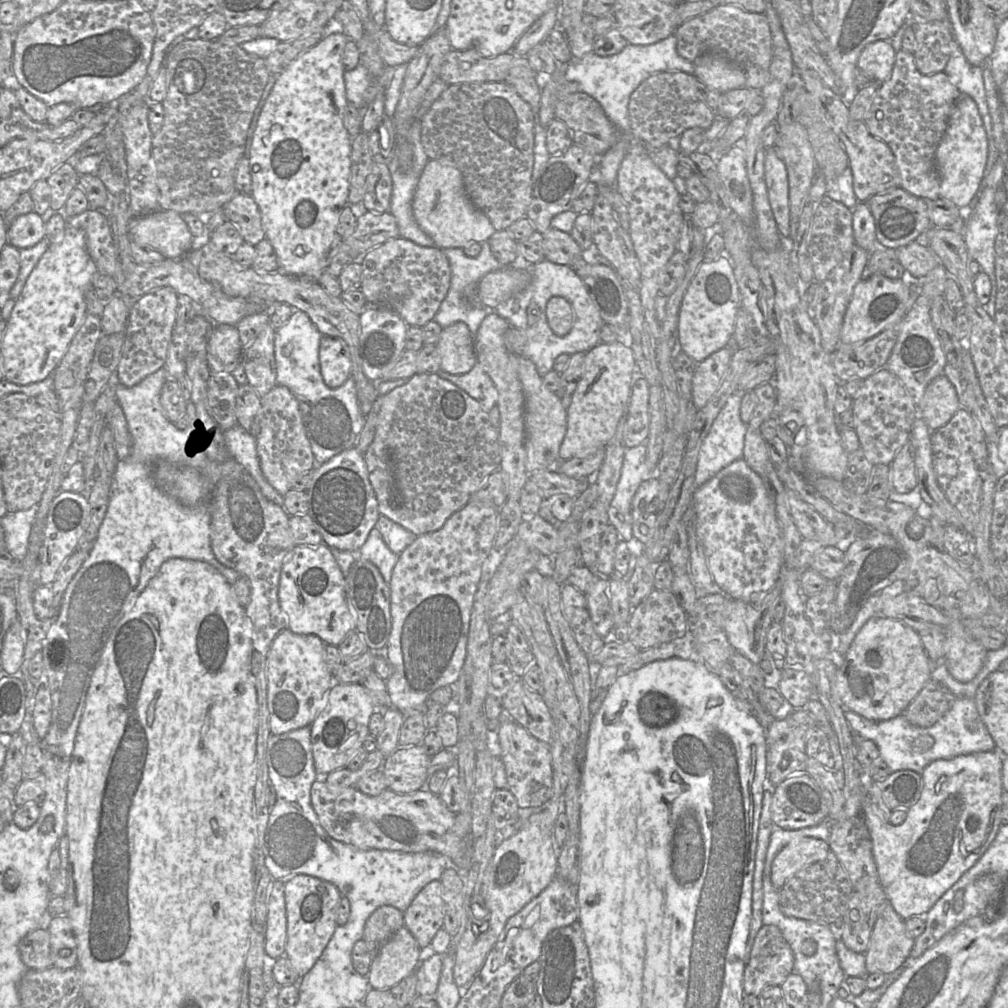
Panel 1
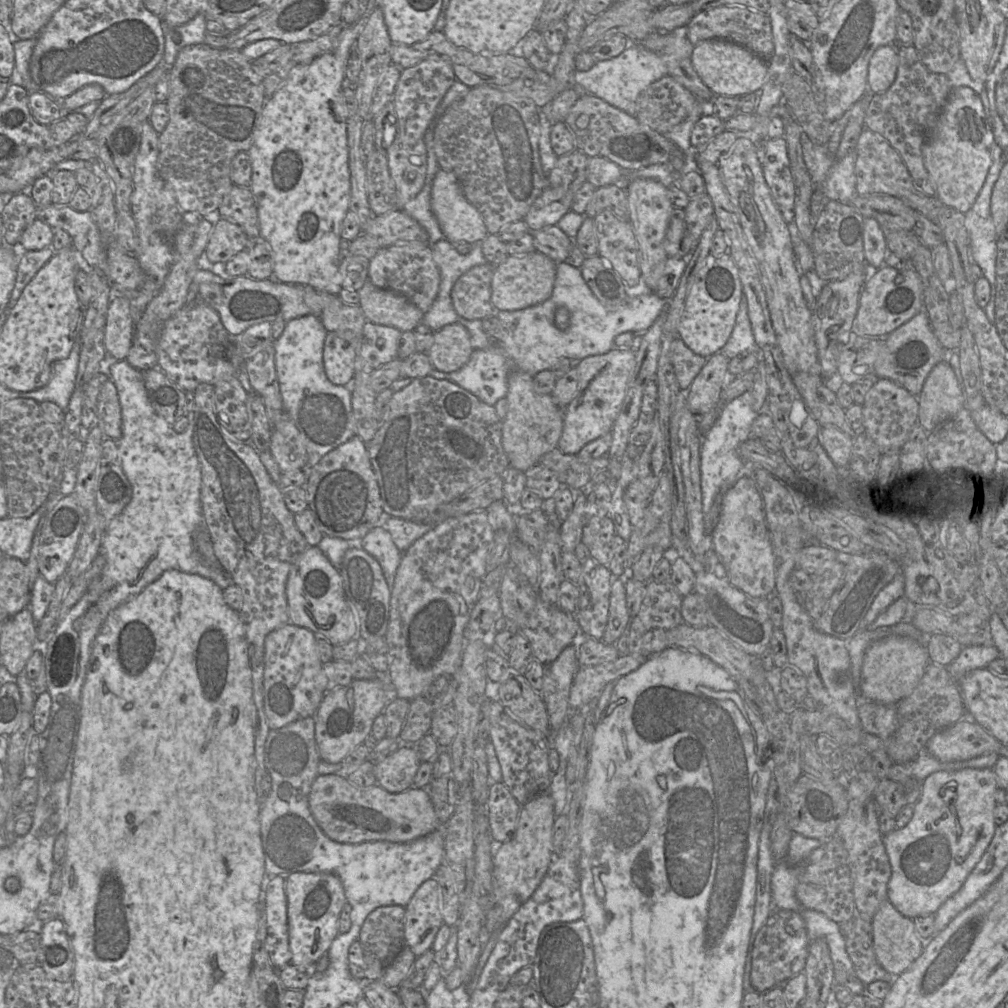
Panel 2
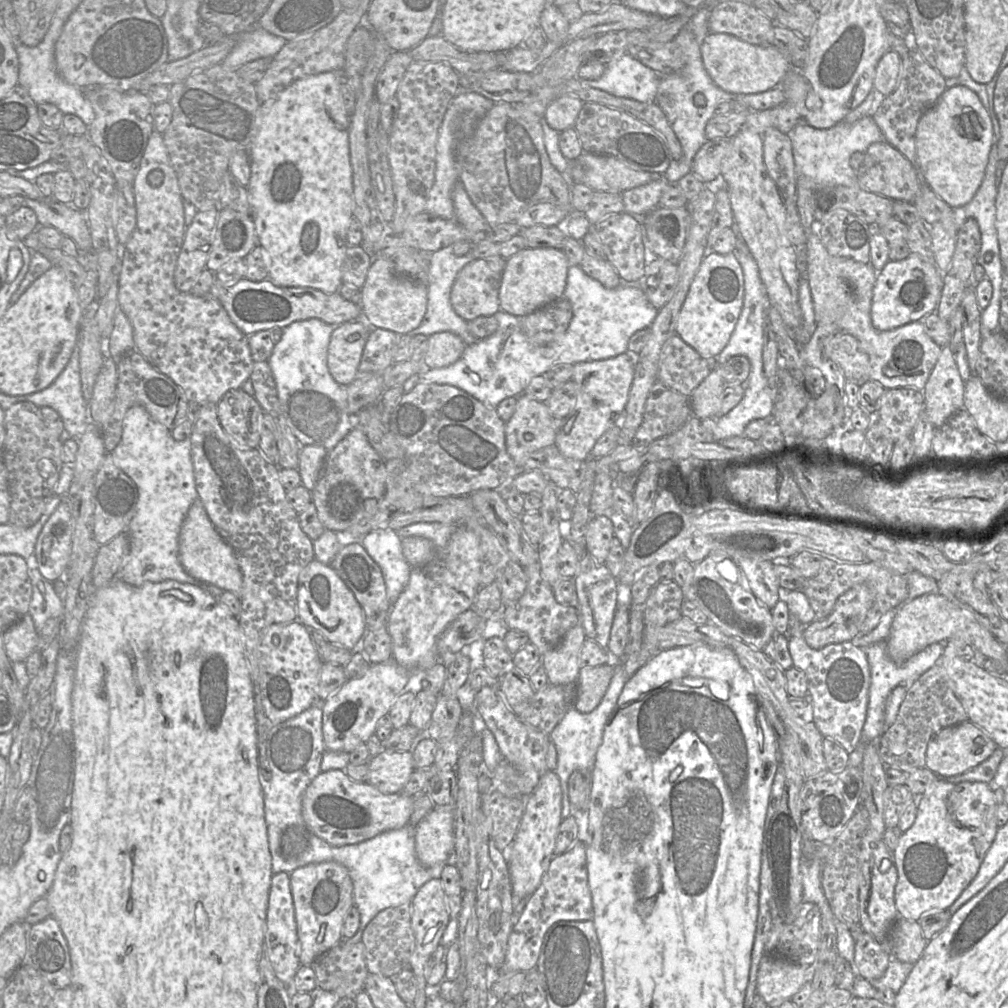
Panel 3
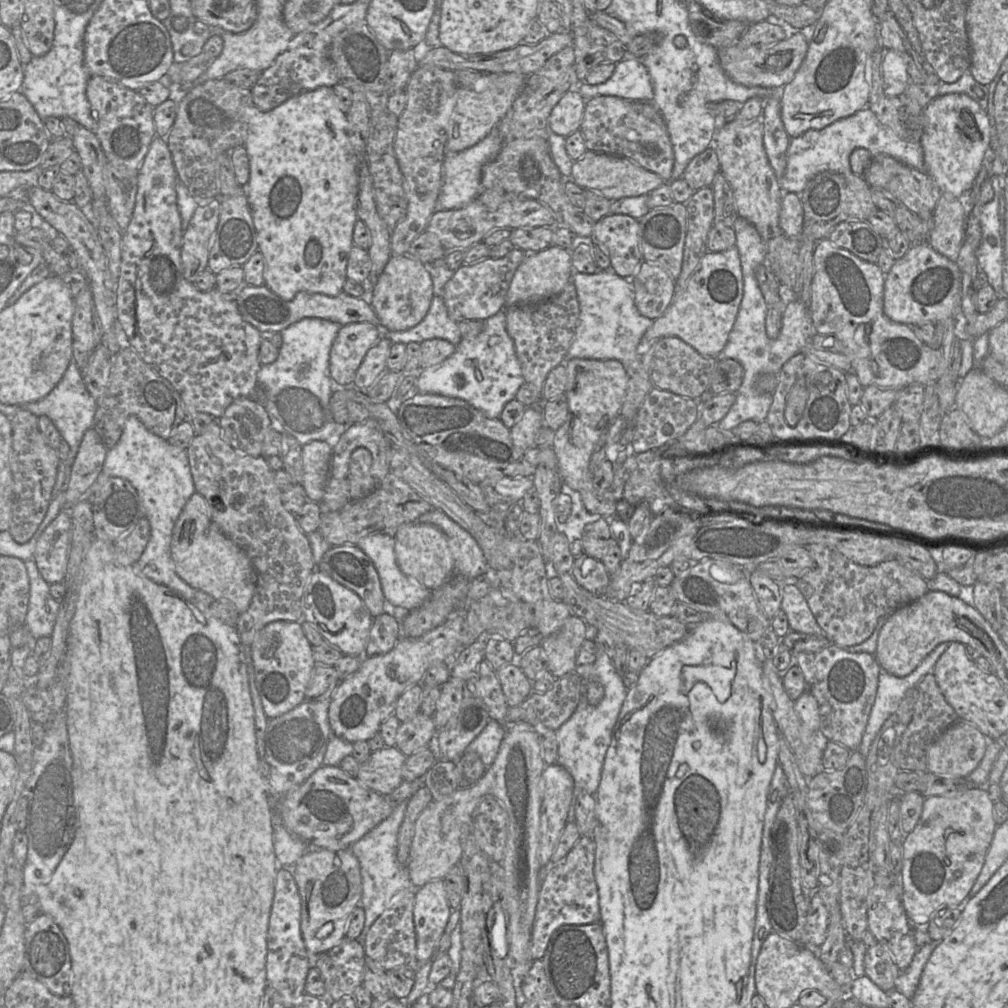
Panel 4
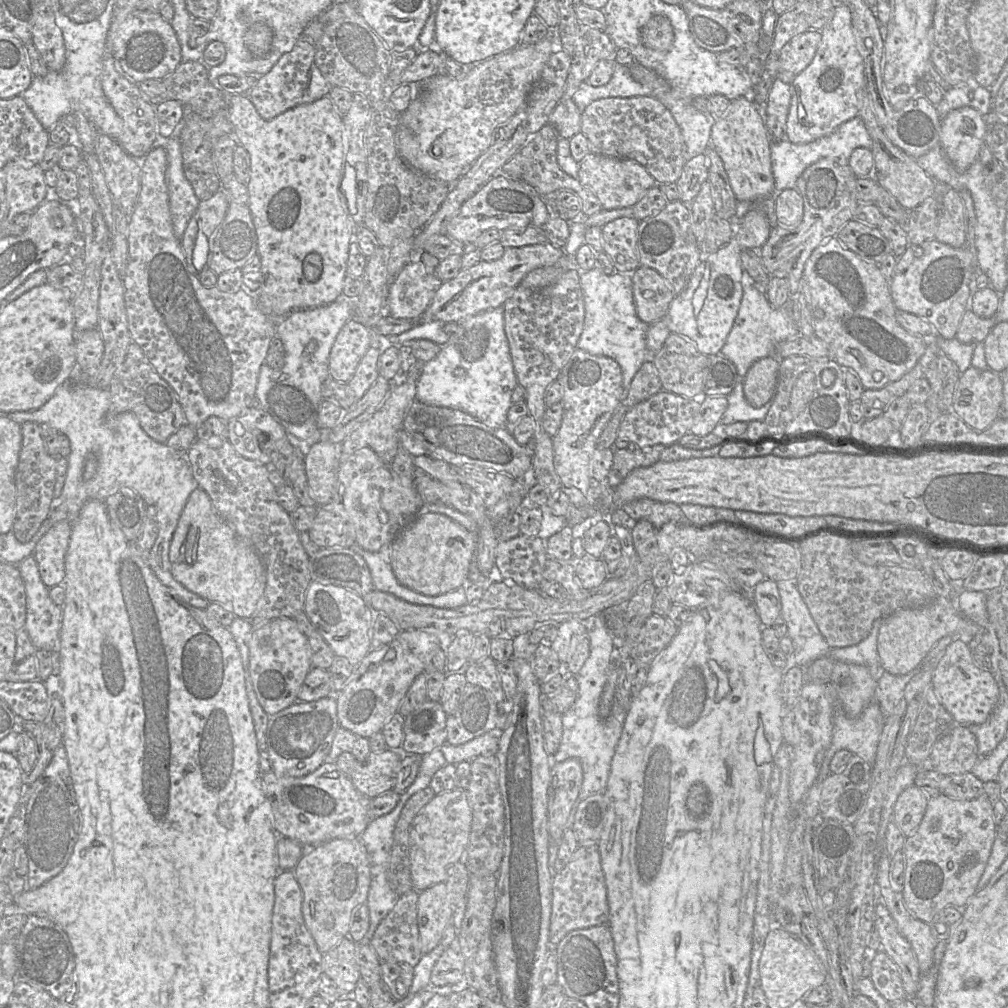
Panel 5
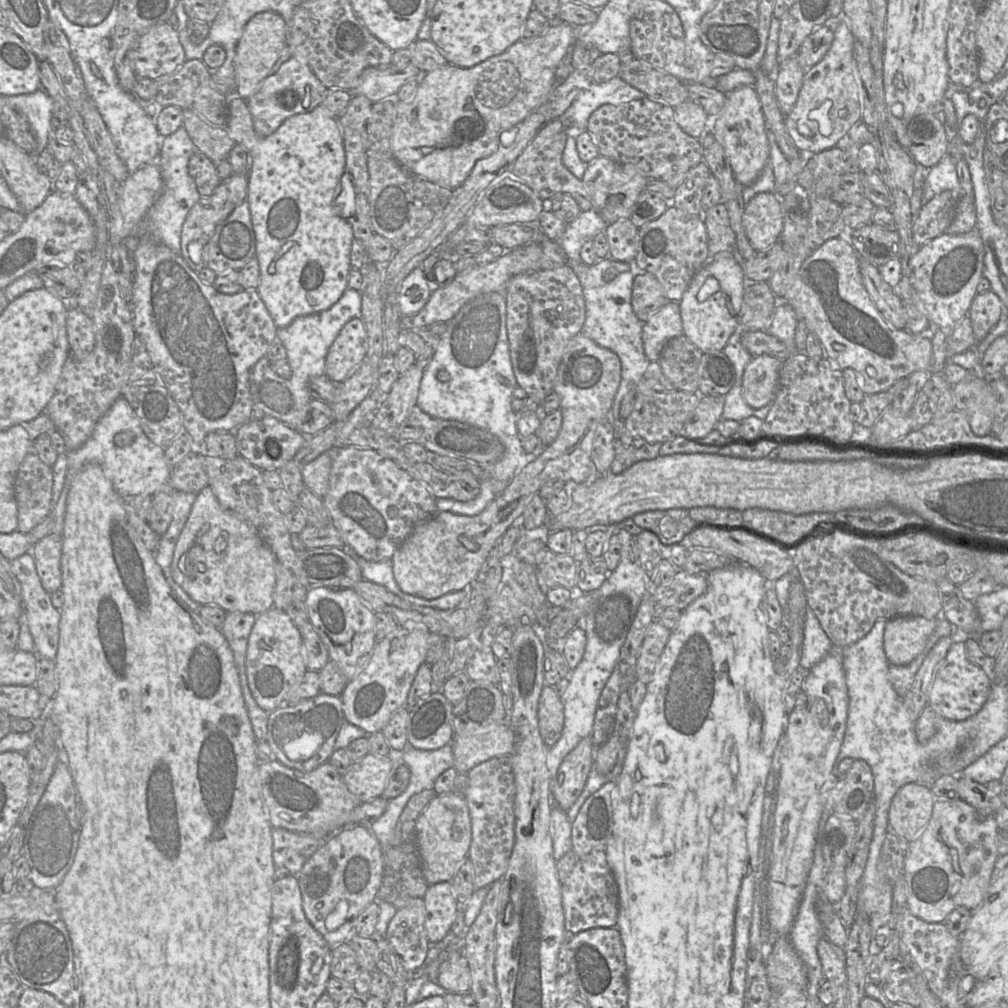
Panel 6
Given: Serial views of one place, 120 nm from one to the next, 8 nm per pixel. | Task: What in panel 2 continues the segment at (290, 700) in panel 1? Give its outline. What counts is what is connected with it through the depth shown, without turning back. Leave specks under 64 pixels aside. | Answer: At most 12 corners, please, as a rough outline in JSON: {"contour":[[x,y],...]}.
{"contour":[[287,623],[264,643],[270,729],[314,716],[326,694],[317,637]]}

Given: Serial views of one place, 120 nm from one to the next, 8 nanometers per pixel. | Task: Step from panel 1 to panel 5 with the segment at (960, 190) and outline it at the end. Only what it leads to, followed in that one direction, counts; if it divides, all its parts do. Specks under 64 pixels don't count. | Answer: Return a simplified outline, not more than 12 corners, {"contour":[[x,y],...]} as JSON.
{"contour":[[965,106],[941,118],[939,145],[957,170],[978,158],[984,116]]}

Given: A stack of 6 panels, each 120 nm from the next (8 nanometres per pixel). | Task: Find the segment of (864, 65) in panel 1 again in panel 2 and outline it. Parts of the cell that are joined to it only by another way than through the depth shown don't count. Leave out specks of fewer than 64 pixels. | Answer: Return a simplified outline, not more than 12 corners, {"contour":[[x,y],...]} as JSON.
{"contour":[[898,45],[880,46],[868,65],[868,90],[885,92],[895,81]]}

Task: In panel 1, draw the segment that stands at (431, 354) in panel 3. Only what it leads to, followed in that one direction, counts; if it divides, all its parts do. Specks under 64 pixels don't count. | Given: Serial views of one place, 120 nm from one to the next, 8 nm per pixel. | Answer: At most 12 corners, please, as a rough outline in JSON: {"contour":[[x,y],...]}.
{"contour":[[464,322],[443,328],[436,348],[440,369],[465,374],[477,363]]}

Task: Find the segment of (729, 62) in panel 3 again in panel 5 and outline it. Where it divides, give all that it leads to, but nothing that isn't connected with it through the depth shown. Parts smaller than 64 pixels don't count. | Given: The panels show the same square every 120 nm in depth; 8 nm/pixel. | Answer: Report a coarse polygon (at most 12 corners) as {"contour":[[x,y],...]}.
{"contour":[[821,30],[781,50],[777,79],[791,84],[813,60]]}

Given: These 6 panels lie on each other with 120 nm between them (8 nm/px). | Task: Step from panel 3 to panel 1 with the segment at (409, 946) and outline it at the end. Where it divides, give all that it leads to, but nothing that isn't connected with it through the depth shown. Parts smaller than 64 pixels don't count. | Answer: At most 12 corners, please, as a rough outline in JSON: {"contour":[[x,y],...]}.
{"contour":[[390,905],[367,919],[363,940],[373,956],[403,926]]}

